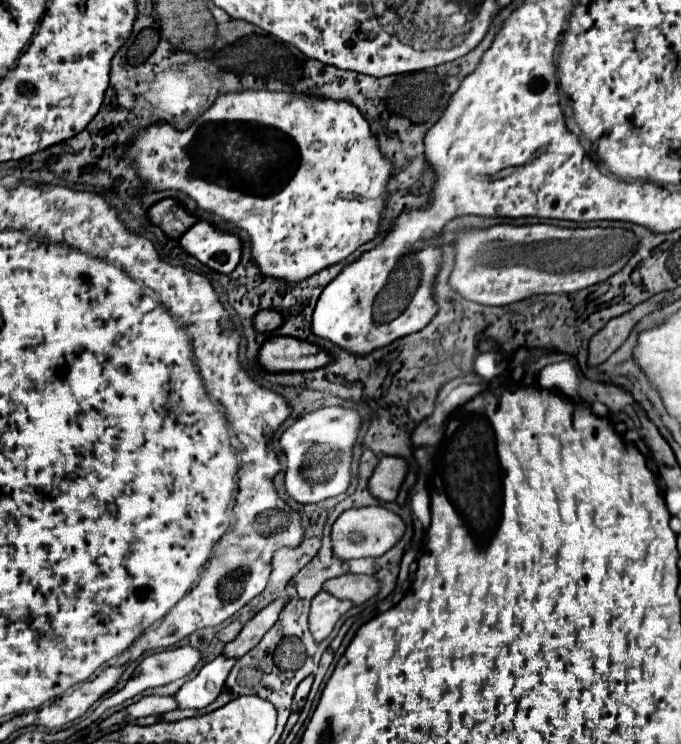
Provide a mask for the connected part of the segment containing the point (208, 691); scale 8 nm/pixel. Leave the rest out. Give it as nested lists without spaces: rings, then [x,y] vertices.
[[[218,656],[216,660],[208,662],[202,666],[202,670],[188,682],[184,682],[184,686],[174,694],[174,700],[178,704],[178,710],[186,710],[186,708],[204,708],[208,704],[212,704],[222,686],[224,680],[228,676],[228,672],[232,670],[236,660]]]

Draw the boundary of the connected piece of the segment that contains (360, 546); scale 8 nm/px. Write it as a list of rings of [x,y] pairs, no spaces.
[[[370,506],[370,508],[354,508],[346,510],[338,516],[338,520],[332,524],[332,552],[340,560],[352,560],[352,558],[366,558],[366,556],[382,556],[388,552],[404,534],[404,522],[400,516],[388,512],[382,506]]]

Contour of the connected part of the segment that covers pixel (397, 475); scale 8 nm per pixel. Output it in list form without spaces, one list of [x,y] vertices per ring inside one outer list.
[[[392,456],[380,458],[378,466],[374,468],[368,480],[370,494],[380,502],[394,502],[404,476],[406,476],[406,462],[402,458]]]

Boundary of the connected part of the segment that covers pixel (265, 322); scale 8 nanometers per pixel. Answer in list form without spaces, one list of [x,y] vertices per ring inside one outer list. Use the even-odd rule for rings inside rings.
[[[262,310],[262,312],[258,312],[252,318],[252,324],[254,324],[256,332],[270,334],[270,332],[274,332],[282,324],[282,314],[278,314],[274,310]]]

